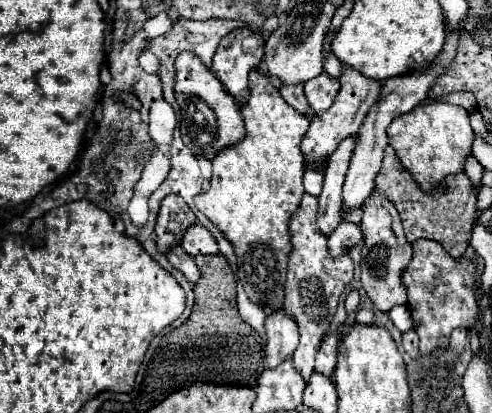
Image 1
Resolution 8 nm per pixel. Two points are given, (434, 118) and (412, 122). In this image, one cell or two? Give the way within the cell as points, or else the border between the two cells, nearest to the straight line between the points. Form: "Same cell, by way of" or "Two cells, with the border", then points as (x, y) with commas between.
Same cell, by way of (435, 130)

